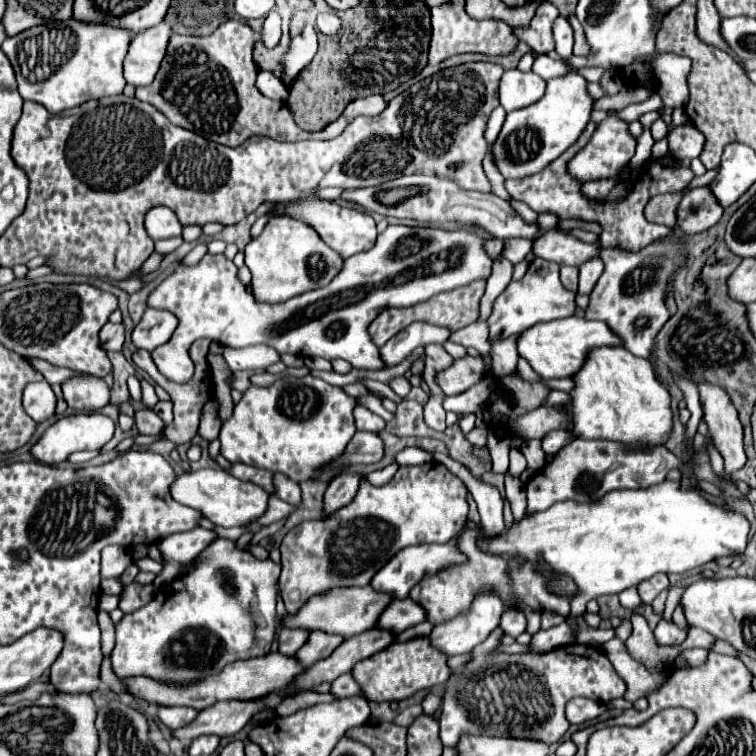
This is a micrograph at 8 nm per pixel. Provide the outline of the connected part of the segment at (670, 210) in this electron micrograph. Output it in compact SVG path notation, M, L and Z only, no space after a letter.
M685 191L651 197L645 207L645 219L651 223L661 223L661 225L673 227L675 225L675 207L679 205L679 199L683 195L685 195Z

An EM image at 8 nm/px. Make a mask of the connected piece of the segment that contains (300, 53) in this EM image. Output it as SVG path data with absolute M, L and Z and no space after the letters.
M307 25L301 35L293 37L291 53L287 55L287 63L283 63L285 71L301 71L305 65L311 63L315 53L317 53L317 33L311 25Z

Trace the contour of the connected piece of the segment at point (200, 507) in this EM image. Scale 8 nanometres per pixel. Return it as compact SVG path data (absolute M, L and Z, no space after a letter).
M197 469L191 473L181 473L171 483L169 491L177 503L199 511L205 519L221 527L239 527L253 521L255 517L263 515L269 499L267 491L261 487L255 487L253 483L239 483L239 479L227 475L223 469Z

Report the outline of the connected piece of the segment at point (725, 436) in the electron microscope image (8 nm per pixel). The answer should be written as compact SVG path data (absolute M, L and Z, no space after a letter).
M701 381L699 393L711 441L725 459L725 473L733 473L747 461L743 451L743 427L737 417L737 409L733 407L727 391L715 387L713 383Z

